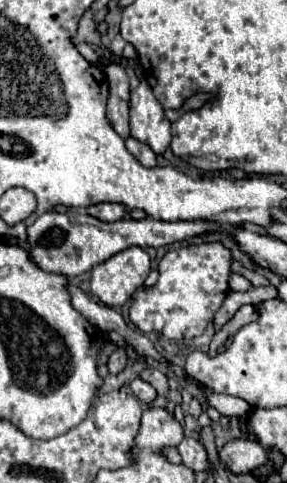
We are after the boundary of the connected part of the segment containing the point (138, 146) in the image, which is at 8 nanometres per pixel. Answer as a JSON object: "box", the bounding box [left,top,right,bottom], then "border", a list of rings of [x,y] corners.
{"box":[125,137,157,167],"border":[[[129,137],[129,139],[125,141],[125,145],[127,145],[127,151],[129,151],[131,155],[135,155],[135,159],[137,159],[143,167],[155,167],[155,165],[157,165],[157,163],[155,163],[155,153],[151,151],[149,145],[139,143],[139,141],[135,141],[133,137]]]}

